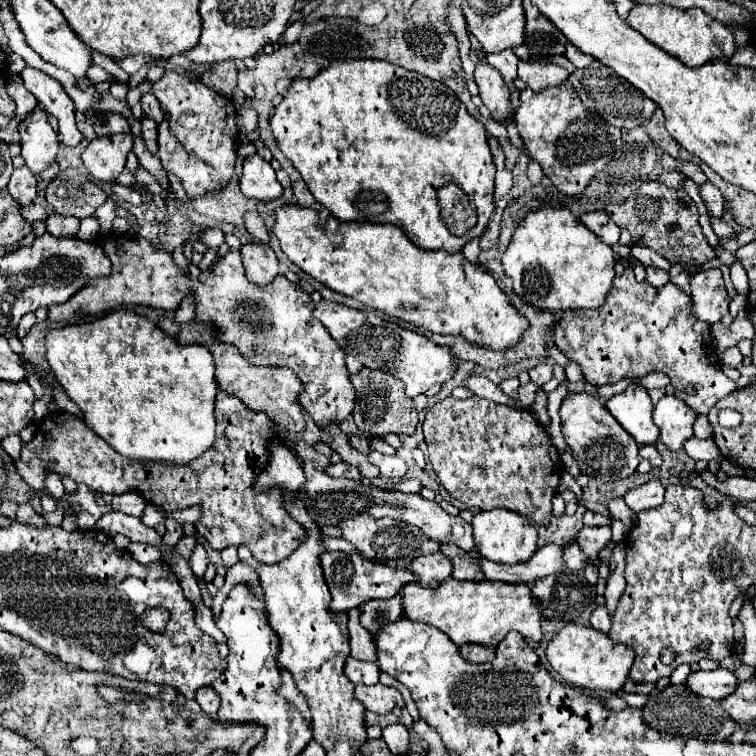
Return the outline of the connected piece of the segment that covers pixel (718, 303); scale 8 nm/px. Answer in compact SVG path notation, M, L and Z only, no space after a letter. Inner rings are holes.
M718 268L702 270L690 280L692 300L694 300L694 316L706 324L716 324L728 314L728 292L724 288L722 272Z

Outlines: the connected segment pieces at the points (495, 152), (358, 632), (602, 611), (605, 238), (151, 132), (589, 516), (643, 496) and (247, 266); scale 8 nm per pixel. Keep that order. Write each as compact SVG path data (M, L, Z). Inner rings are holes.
M494 136L488 138L488 144L490 144L490 150L492 150L492 156L494 156L494 164L498 166L498 170L504 168L504 154L502 154L502 148L498 144L498 140Z
M354 608L354 610L348 612L348 630L350 630L350 646L352 646L350 656L354 656L356 660L378 662L372 634L360 628L358 616L360 616L360 614L358 614L358 608Z
M598 606L598 608L592 612L590 622L592 622L592 628L596 628L596 630L600 630L600 632L608 632L612 620L610 620L610 614L608 614L606 606Z
M602 210L600 212L588 212L588 214L584 214L580 218L580 222L586 228L590 228L596 236L600 236L602 242L606 242L608 246L618 244L618 240L620 240L620 228L608 218L606 212L602 212Z
M144 118L142 120L142 134L144 134L146 148L152 154L156 154L156 150L158 150L158 126L156 126L156 122L150 118Z
M590 510L584 514L584 520L582 522L586 526L606 526L606 524L610 524L610 520L606 516L602 516L598 512L590 512Z
M650 480L650 482L642 484L642 486L636 486L636 488L628 490L628 494L624 496L624 500L626 500L626 504L634 512L656 508L664 500L664 486L662 486L660 480Z
M246 242L240 246L246 278L254 284L266 286L278 276L278 258L270 246L260 242Z

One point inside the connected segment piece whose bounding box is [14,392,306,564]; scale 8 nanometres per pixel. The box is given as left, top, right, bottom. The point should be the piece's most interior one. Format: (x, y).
(221, 481)

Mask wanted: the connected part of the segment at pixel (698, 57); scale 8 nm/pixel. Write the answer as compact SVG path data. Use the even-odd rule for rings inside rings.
M636 4L628 16L628 24L636 32L640 32L646 40L650 40L658 48L666 50L668 54L676 56L682 64L686 64L690 68L698 68L714 58L728 60L736 50L732 32L722 22L712 20L700 8L678 10L668 4Z

